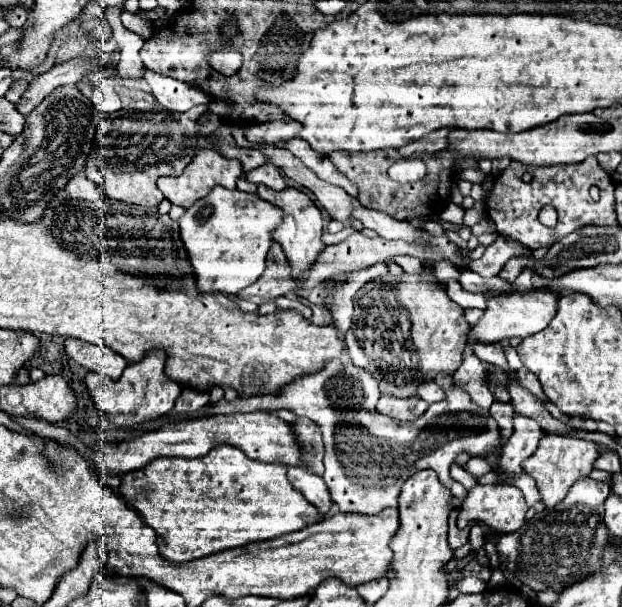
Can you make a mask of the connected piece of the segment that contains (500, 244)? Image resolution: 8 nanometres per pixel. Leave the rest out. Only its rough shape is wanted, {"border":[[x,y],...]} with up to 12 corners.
{"border":[[499,235],[468,266],[493,277],[513,257],[529,257],[523,245]]}

